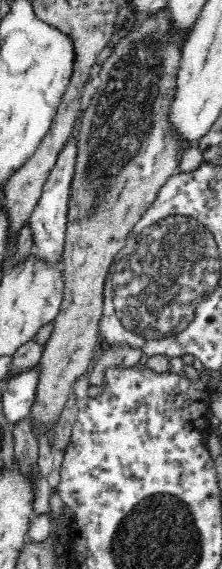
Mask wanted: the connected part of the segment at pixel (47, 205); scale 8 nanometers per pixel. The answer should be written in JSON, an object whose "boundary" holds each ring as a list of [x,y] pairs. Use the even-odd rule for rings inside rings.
{"boundary":[[[77,137],[70,139],[63,145],[58,154],[54,167],[50,170],[43,186],[43,193],[30,217],[29,224],[32,227],[38,258],[48,258],[51,261],[58,259],[63,254],[65,245],[65,232],[67,231],[69,215],[69,199],[74,181],[75,165],[77,164]]]}

